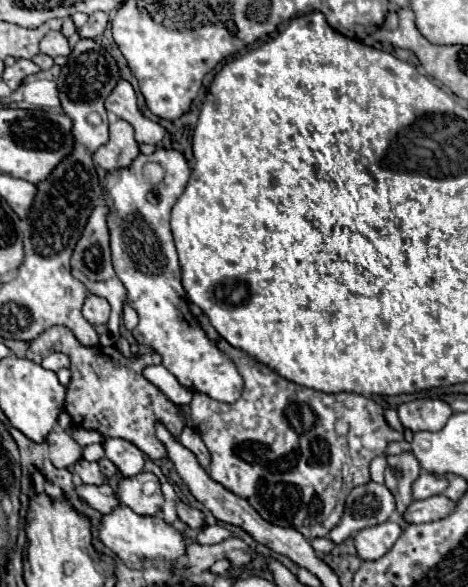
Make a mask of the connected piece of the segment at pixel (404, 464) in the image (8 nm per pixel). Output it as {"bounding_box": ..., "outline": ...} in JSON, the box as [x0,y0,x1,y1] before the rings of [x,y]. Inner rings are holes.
{"bounding_box":[386,452,420,514],"outline":[[[402,452],[394,456],[386,456],[386,486],[396,498],[396,510],[404,514],[412,498],[412,482],[420,474],[420,464],[412,452]]]}

